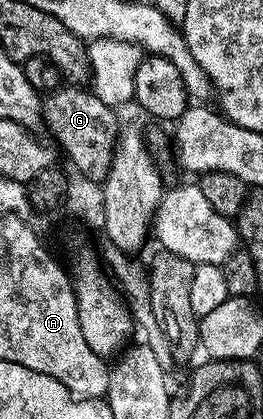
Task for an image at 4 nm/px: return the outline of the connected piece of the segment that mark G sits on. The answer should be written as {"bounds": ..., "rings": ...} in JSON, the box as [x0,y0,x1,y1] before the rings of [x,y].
{"bounds":[42,86,118,182],"rings":[[[61,86],[49,92],[42,100],[42,120],[52,131],[55,143],[68,155],[72,168],[86,178],[103,182],[112,165],[112,151],[116,149],[118,123],[117,109],[102,102],[96,93],[84,86]]]}

